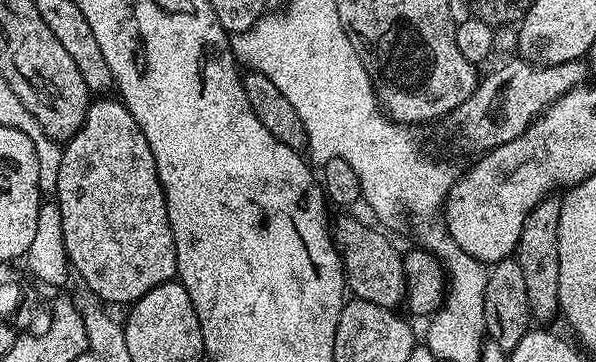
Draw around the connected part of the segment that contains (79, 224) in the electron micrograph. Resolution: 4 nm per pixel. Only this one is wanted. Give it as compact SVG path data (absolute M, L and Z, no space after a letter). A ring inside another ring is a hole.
M96 97L87 109L79 131L63 146L61 172L57 172L54 197L61 208L61 228L65 232L68 261L104 303L134 304L138 298L145 296L145 292L176 277L177 252L173 244L173 228L169 224L157 164L153 160L149 140L145 140L145 132L141 132L137 120L133 120L129 108L118 97Z

